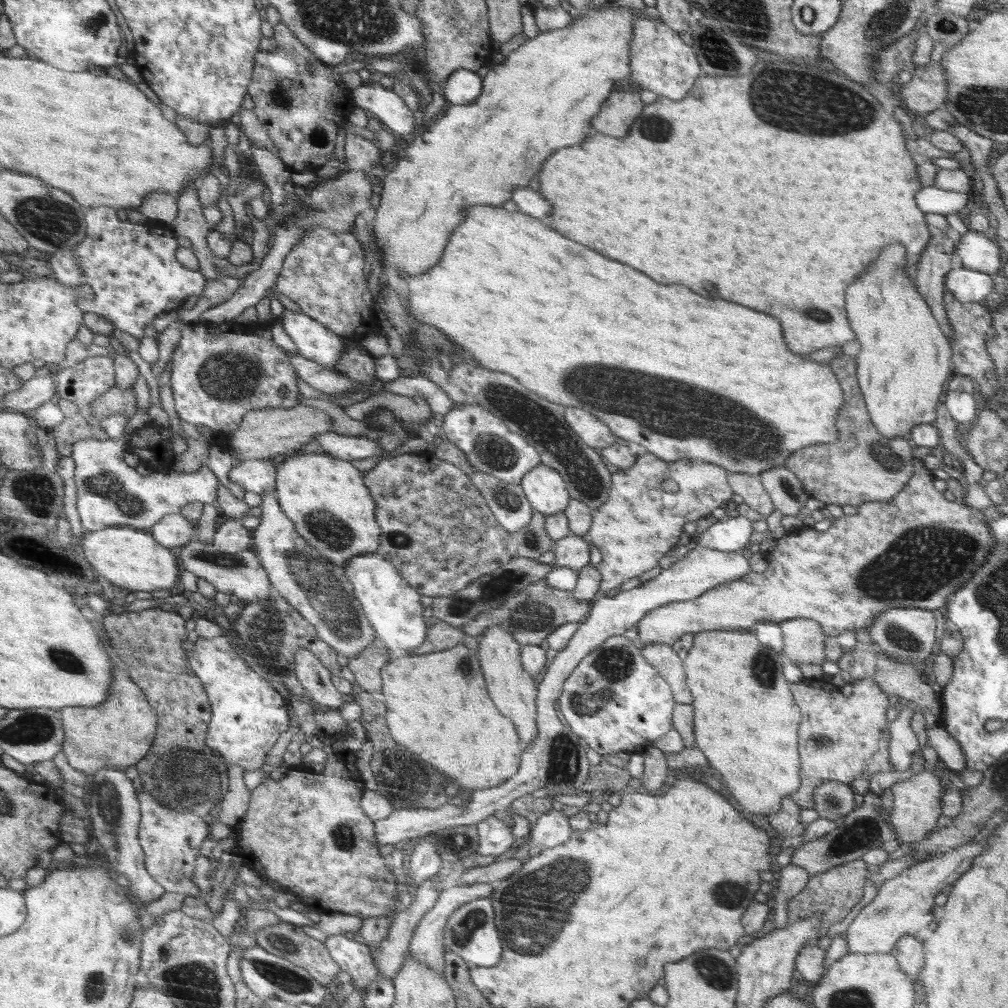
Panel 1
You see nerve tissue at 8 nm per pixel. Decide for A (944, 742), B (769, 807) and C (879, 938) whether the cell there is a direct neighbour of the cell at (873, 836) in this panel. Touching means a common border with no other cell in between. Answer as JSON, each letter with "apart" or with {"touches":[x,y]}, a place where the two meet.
{"A":"apart","B":"apart","C":"apart"}

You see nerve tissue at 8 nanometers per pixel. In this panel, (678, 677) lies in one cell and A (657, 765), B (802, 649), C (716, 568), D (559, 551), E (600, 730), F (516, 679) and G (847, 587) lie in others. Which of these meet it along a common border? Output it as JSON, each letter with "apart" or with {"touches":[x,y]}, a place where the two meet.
{"A":"apart","B":"apart","C":"apart","D":"apart","E":{"touches":[660,674]},"F":"apart","G":{"touches":[655,642]}}

